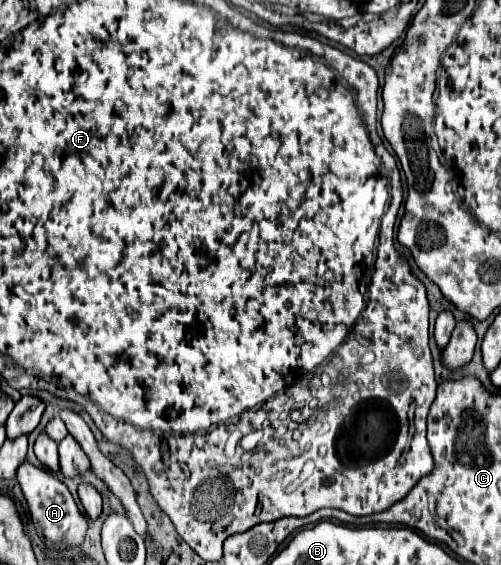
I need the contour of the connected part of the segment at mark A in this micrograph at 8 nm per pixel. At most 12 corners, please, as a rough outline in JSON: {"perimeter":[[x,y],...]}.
{"perimeter":[[25,461],[17,481],[47,545],[83,545],[87,519],[63,481]]}

